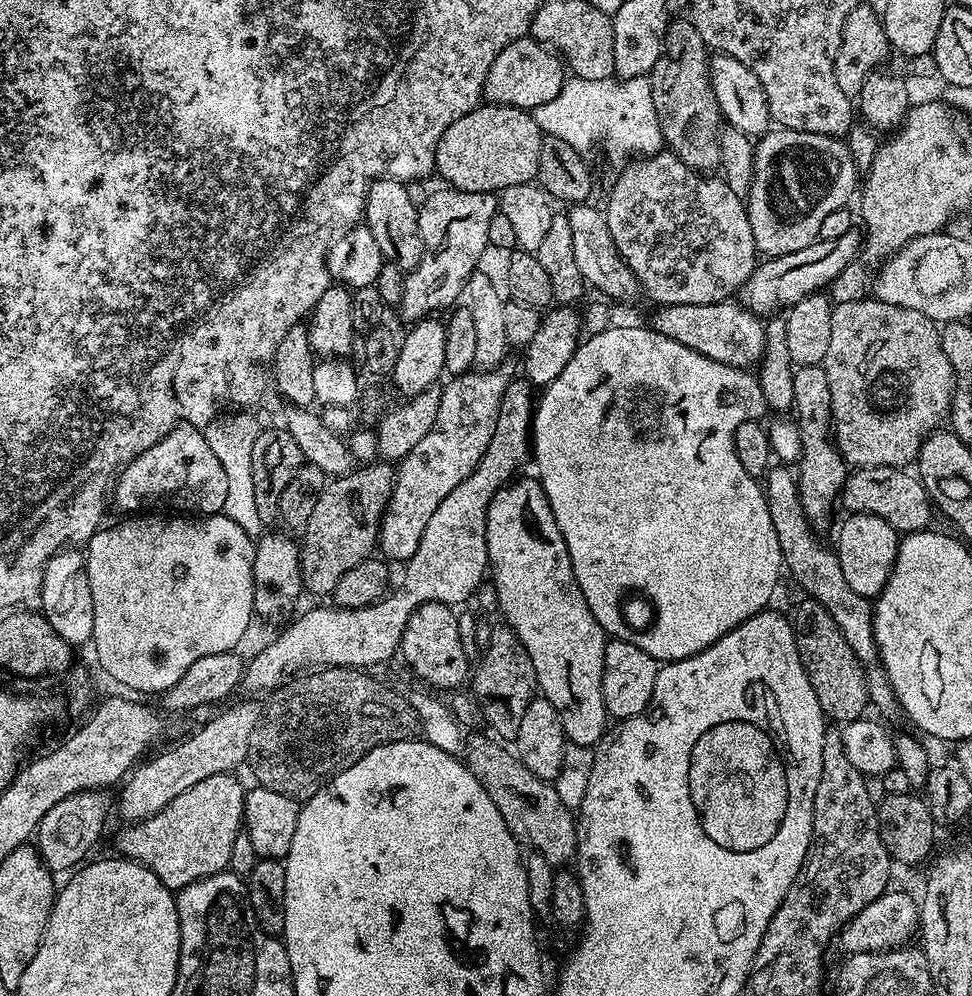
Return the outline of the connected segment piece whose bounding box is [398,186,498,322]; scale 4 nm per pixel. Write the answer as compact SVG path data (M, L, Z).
M451 186L428 196L419 205L418 226L424 239L424 253L418 266L404 277L398 305L400 316L417 322L436 314L439 308L451 309L466 292L466 282L477 271L484 251L489 251L490 218L498 214L498 200L491 192L463 192Z

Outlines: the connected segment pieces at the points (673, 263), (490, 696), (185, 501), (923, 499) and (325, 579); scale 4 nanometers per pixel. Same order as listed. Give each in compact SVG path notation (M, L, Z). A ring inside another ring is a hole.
M661 150L654 156L633 159L619 169L620 177L612 184L612 193L608 196L608 208L606 215L610 228L610 235L617 247L618 254L625 260L626 266L636 275L639 287L643 295L646 294L652 300L657 300L657 305L665 304L719 304L735 297L750 278L750 274L755 270L758 263L758 253L754 234L750 230L750 218L745 201L722 178L717 178L712 174L701 174L686 166L674 153Z
M507 626L494 628L490 646L483 650L479 660L480 665L477 668L475 665L470 676L470 692L478 705L479 715L484 715L485 722L501 741L515 741L522 714L526 714L526 706L538 692L534 662L530 662L530 654L526 654L522 642Z
M177 423L175 428L170 430L170 434L166 434L166 438L162 438L154 446L150 446L150 450L146 450L142 454L138 454L136 460L132 460L124 468L124 471L116 477L114 481L114 504L124 511L124 514L140 514L145 510L175 510L180 514L195 514L197 517L214 516L224 511L224 503L226 502L226 470L222 470L222 462L218 462L218 457L214 455L214 450L210 450L210 446L206 442L203 431L197 425Z
M874 466L873 468L856 468L844 481L844 488L840 491L839 503L844 504L845 513L855 514L874 514L878 518L882 518L886 522L890 522L890 526L898 534L907 534L909 532L922 532L929 527L928 524L932 520L932 512L934 516L934 505L928 491L924 489L924 484L920 481L919 475L908 473L904 468L891 468L890 466Z
M368 462L363 466L353 467L351 472L344 476L329 479L320 492L318 502L311 511L310 520L307 522L300 545L300 578L305 593L312 596L331 597L334 586L346 570L354 570L358 562L369 559L373 555L380 538L380 522L384 512L388 509L388 499L392 497L392 487L396 485L396 468L388 462Z

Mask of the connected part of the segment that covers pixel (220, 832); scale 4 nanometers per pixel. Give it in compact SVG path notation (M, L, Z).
M214 774L214 778L206 778L206 782L198 782L198 786L190 786L186 794L178 794L170 806L158 810L150 818L133 823L116 840L116 848L126 860L137 860L145 864L164 885L179 890L198 882L202 878L210 878L214 874L225 871L230 862L230 850L234 847L234 838L242 831L244 823L245 785L236 781L232 774Z

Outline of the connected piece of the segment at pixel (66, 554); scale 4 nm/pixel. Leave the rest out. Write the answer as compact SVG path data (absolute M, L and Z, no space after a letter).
M60 550L50 558L50 562L44 571L44 581L40 591L39 603L44 604L42 615L50 622L50 626L67 644L79 646L88 644L94 634L94 598L90 594L90 582L88 581L88 566L86 556L80 550Z

